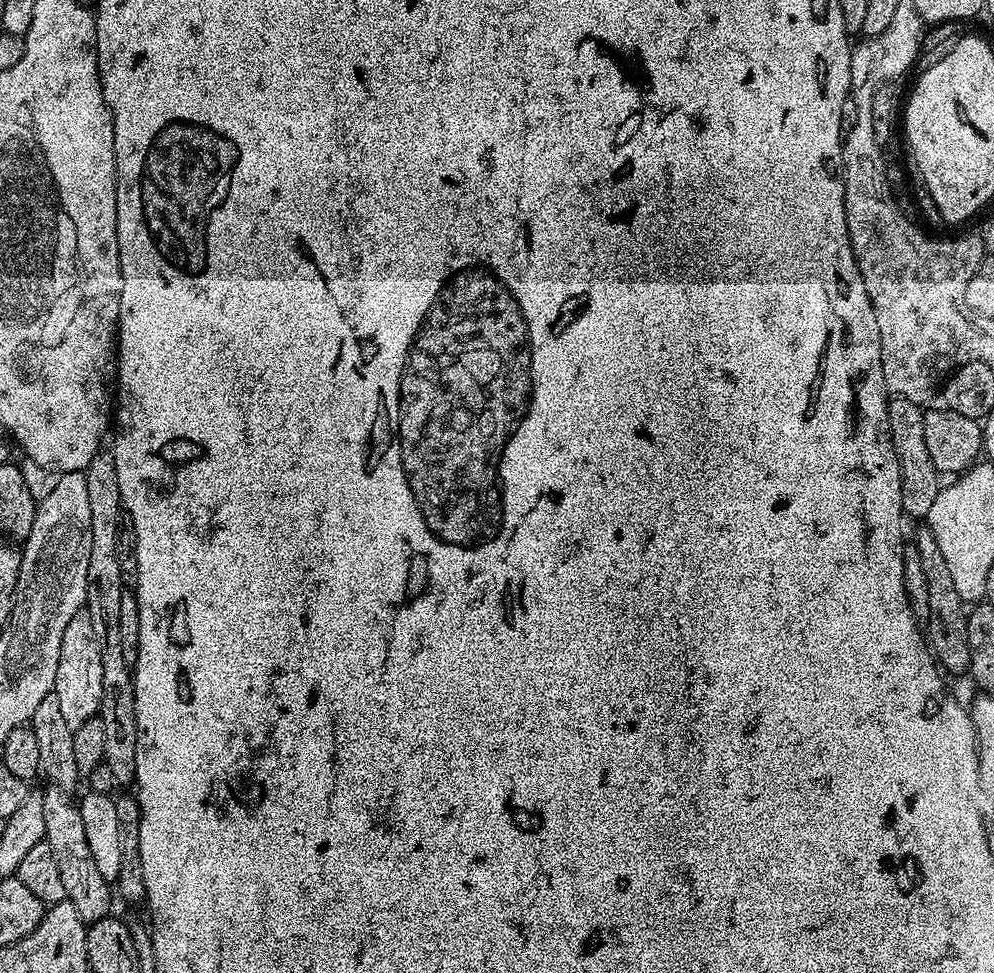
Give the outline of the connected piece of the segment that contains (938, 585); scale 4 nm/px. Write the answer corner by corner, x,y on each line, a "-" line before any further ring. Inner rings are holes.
920,526
917,530
914,547
918,550
918,558
922,561
922,570
926,573
926,594
930,601
926,643
945,673
967,673
970,669
970,642
965,601
958,598
958,590
954,590
954,582
950,579
950,569
946,567
946,562
942,558
942,549
938,547
934,534
927,526

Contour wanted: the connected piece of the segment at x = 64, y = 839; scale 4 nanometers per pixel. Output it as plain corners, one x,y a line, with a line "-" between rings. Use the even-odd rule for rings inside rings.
48,786
42,792
42,814
46,814
46,834
50,850
54,850
54,862
58,862
58,870
62,873
62,883
66,885
68,900
78,910
85,925
101,920
109,915
112,909
114,888
109,880
102,878
94,857
90,855
90,846
86,843
86,829
82,826
80,805
74,799
73,793
66,788

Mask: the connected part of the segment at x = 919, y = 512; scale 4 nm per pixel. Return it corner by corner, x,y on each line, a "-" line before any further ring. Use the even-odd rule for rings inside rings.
892,396
888,401
888,433
894,446
894,454
898,458
902,506
905,517
908,518
911,516
927,518
930,506
934,506
934,498
938,498
942,487
941,473
936,471
930,458
930,450
926,450
926,433
922,430
924,414
925,409
921,405
901,396

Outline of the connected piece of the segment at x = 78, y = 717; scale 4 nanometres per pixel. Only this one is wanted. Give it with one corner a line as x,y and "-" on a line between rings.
87,610
74,614
62,633
62,650
58,658
54,691
58,694
62,714
73,730
99,713
102,702
102,650
98,634
94,634
94,622
90,620

